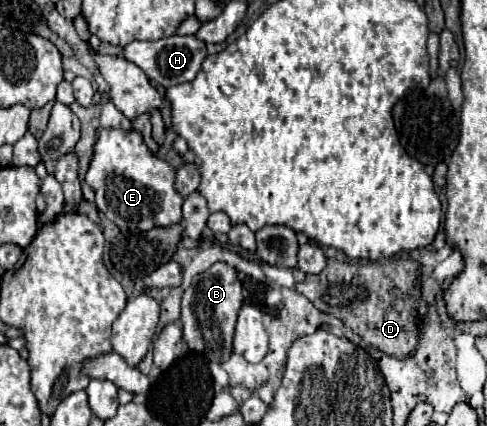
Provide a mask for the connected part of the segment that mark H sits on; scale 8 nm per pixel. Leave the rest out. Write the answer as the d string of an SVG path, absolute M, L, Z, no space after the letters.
M172 35L158 41L132 41L120 47L120 57L136 63L148 75L148 79L160 83L162 87L170 87L182 81L192 81L196 77L206 57L206 45L204 41L198 41L194 35L186 35L186 37Z

